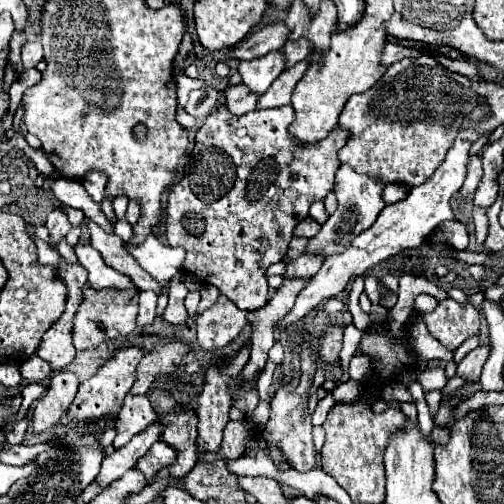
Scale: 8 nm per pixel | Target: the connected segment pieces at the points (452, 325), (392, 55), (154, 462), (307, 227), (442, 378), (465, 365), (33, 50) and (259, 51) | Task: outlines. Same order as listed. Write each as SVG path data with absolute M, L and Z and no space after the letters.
M453 299L441 301L433 313L423 315L423 321L429 333L449 351L455 351L467 337L479 333L481 325L479 311L471 303L459 305Z
M387 43L381 59L383 59L385 65L391 65L391 63L401 61L401 59L405 59L405 57L419 57L419 55L421 55L419 49L405 47L405 45L399 45L399 43Z
M157 441L157 443L153 443L151 449L137 461L137 467L135 467L135 469L139 469L139 471L149 479L149 477L157 475L163 467L169 467L173 461L175 461L175 451L173 451L173 447L169 447L167 443Z
M305 217L305 219L295 227L295 235L297 235L297 237L307 237L307 239L311 239L311 237L315 237L315 235L319 233L319 229L321 229L321 223L317 223L317 221L311 219L311 217Z
M427 367L417 379L419 379L423 391L441 389L441 387L447 385L447 375L445 375L445 369L443 367Z
M481 345L481 347L473 349L471 353L467 353L461 359L461 363L457 365L457 375L467 379L469 383L477 381L479 375L481 375L481 369L483 369L487 357L489 357L489 353L491 353L491 345Z
M25 41L21 47L21 61L25 69L33 69L43 59L43 49L39 41Z
M269 23L263 29L251 33L247 39L241 41L241 45L237 49L229 51L229 57L233 59L255 59L255 57L263 57L269 51L277 51L285 45L287 37L289 37L291 29L283 23Z

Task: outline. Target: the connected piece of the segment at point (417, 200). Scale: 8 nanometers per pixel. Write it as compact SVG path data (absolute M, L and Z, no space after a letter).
M457 139L457 143L453 143L453 147L447 151L445 155L445 163L441 163L441 167L435 171L433 177L429 177L423 185L413 187L409 191L409 195L393 205L387 205L377 221L363 231L361 235L357 235L351 243L351 247L343 253L337 255L329 255L329 259L323 261L323 267L319 269L319 273L315 277L311 277L311 281L307 283L307 287L297 295L295 307L281 319L283 325L291 325L297 323L299 319L303 319L311 309L315 309L321 301L331 299L339 293L343 293L347 289L347 283L353 281L355 277L363 277L367 269L371 269L373 265L391 259L407 249L417 249L423 245L423 241L429 237L429 233L443 221L453 221L455 215L449 207L449 199L453 193L457 193L463 187L465 175L467 175L467 161L469 161L469 149L471 143L465 143L461 139Z

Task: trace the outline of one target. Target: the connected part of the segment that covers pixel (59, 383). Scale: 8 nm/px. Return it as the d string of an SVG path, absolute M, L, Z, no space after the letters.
M57 371L51 375L45 395L35 403L33 409L33 429L37 433L51 429L63 419L77 395L77 385L79 379L71 371Z

